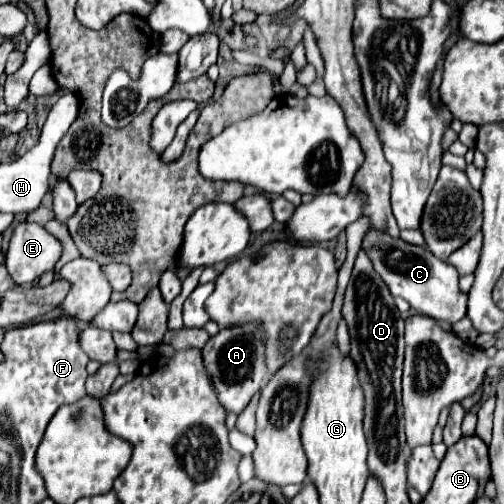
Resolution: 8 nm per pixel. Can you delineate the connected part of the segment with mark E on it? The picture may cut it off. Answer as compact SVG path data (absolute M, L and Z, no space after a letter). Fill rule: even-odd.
M19 223L5 253L5 267L17 285L29 285L61 257L61 243L37 223Z

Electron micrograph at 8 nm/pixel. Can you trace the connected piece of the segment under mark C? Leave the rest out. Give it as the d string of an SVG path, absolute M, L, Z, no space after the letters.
M369 231L363 237L363 249L371 257L375 271L383 277L391 295L409 301L409 305L419 315L427 315L449 325L461 321L467 315L467 293L459 289L457 269L431 255L429 249L413 247L401 239L391 239L383 231Z

